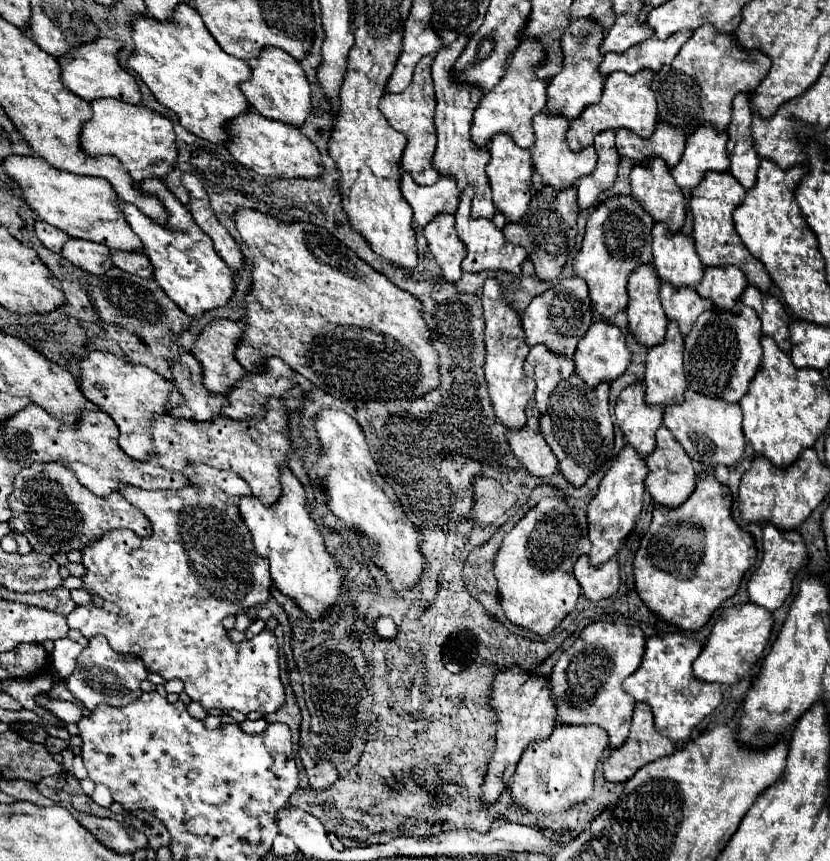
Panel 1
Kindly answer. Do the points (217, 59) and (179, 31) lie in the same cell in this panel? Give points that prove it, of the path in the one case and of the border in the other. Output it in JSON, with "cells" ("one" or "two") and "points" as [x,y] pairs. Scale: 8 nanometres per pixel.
{"cells":"one","points":[[211,59]]}

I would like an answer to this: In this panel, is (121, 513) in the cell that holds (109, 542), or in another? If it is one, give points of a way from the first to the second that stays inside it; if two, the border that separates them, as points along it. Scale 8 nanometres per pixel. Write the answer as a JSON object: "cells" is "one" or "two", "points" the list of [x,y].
{"cells":"two","points":[[83,549],[90,543],[100,539],[104,533],[119,528],[132,530],[133,534],[141,538]]}

